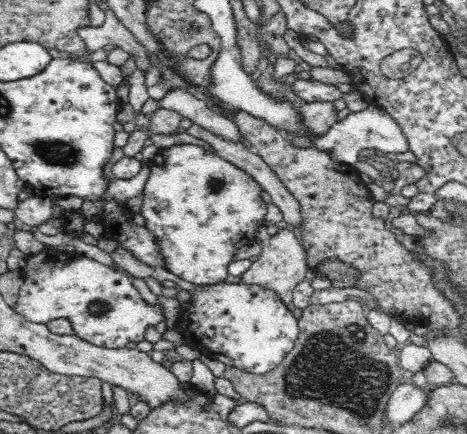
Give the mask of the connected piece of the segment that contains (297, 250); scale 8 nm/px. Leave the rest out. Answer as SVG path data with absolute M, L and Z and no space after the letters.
M279 229L274 236L270 236L262 245L263 249L258 260L241 277L242 284L256 284L280 296L284 304L293 301L294 288L306 280L308 263L303 244L300 244L298 237L290 229Z

